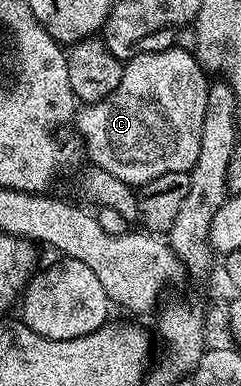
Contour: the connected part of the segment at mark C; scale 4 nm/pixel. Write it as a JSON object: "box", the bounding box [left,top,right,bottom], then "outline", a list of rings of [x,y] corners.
{"box":[73,45,209,185],"outline":[[[176,45],[166,51],[143,53],[126,60],[121,85],[104,99],[78,108],[73,127],[79,130],[91,158],[88,160],[94,166],[132,185],[153,181],[153,177],[161,177],[161,173],[190,172],[201,149],[201,125],[205,121],[209,75],[194,54],[190,50],[182,51],[181,47]]]}

